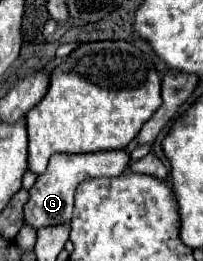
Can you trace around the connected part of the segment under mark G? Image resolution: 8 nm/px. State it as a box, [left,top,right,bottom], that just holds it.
[23,151,129,229]

